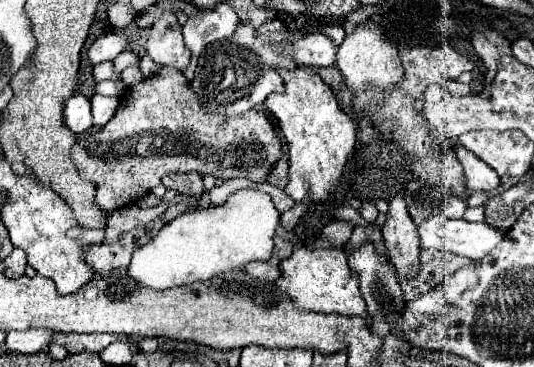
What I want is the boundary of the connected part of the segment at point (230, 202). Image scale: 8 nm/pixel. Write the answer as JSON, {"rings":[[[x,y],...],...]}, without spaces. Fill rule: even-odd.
{"rings":[[[240,189],[222,205],[206,209],[188,209],[174,221],[166,223],[160,233],[132,253],[128,275],[154,291],[206,281],[250,261],[266,261],[274,249],[274,233],[280,221],[270,195]]]}

